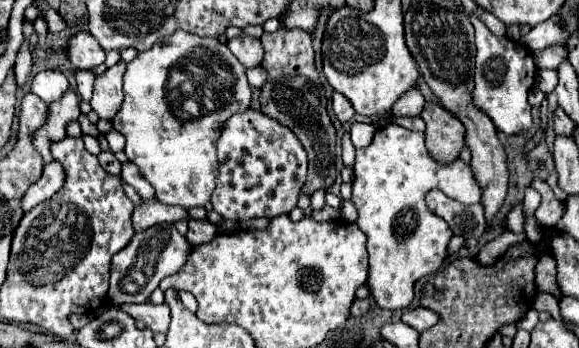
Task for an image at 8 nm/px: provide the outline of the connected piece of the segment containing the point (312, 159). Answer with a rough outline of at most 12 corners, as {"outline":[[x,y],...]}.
{"outline":[[309,32],[261,36],[261,112],[301,140],[301,194],[335,180],[335,126]]}

